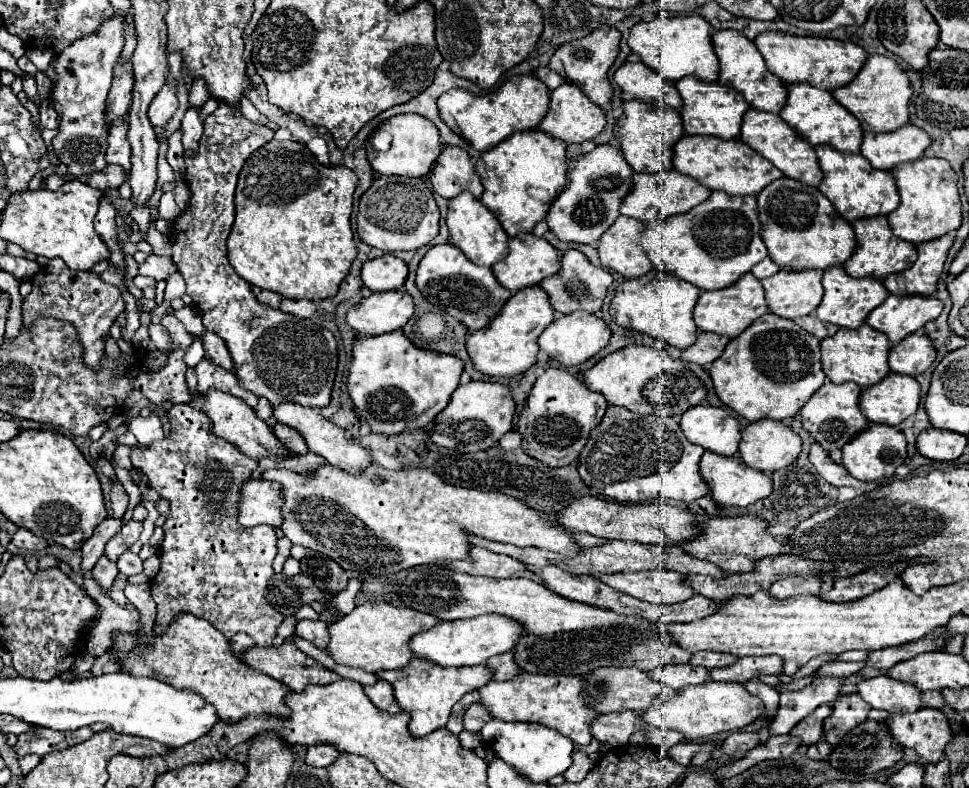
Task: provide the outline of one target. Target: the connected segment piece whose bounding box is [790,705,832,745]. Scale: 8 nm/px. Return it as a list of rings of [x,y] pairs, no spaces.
[[[820,705],[814,713],[810,713],[808,717],[804,717],[792,731],[790,735],[800,737],[804,741],[804,745],[812,745],[822,737],[822,725],[824,719],[830,717],[832,713],[832,705]]]

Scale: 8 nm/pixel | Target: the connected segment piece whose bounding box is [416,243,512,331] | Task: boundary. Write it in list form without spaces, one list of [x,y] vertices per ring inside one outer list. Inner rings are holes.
[[[450,243],[434,245],[428,249],[428,253],[422,257],[416,273],[416,285],[436,307],[446,309],[452,317],[458,317],[470,331],[484,329],[502,309],[502,305],[512,297],[508,289],[504,289],[490,267],[480,267],[468,261],[462,251]]]

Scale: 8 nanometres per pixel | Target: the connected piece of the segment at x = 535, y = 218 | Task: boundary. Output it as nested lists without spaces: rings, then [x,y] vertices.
[[[530,129],[510,135],[500,145],[482,153],[476,163],[476,173],[482,179],[484,193],[480,201],[496,215],[508,237],[530,233],[538,221],[546,219],[550,205],[566,187],[566,143],[558,141],[540,129]]]

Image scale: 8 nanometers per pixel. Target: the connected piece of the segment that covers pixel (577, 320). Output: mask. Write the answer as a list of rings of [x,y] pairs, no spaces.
[[[574,311],[570,315],[562,315],[556,321],[552,321],[542,331],[538,345],[542,351],[550,355],[550,359],[556,359],[564,367],[570,367],[570,365],[580,365],[588,361],[590,357],[594,357],[600,349],[608,345],[608,341],[610,341],[610,329],[600,317],[596,317],[594,313],[586,313],[586,311]]]

